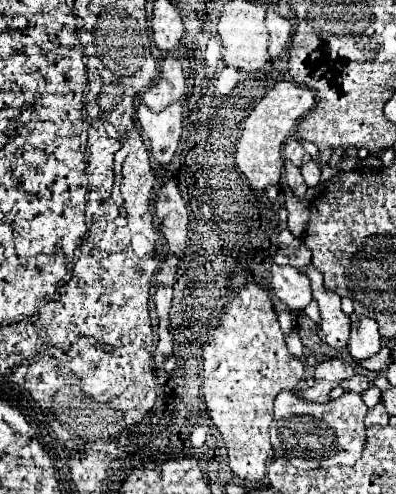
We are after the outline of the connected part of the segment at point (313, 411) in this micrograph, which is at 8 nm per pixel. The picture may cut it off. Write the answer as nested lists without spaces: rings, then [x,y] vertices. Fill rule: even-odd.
[[[280,392],[274,402],[274,422],[270,426],[272,446],[282,450],[300,470],[356,464],[362,456],[362,444],[366,442],[366,410],[366,404],[356,392],[344,392],[328,404],[314,404],[298,398],[294,392]]]

